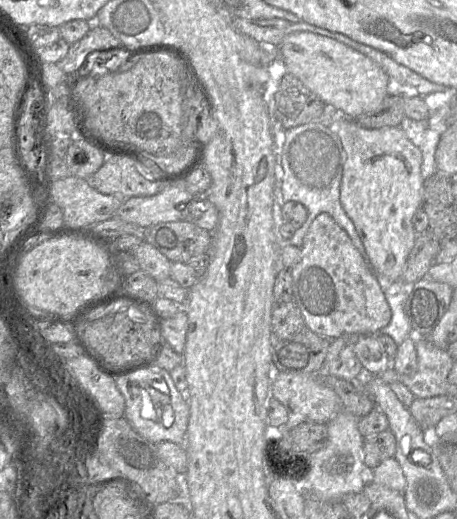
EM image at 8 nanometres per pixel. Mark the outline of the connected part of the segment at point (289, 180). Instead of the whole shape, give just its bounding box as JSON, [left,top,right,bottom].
[277,123,368,262]

